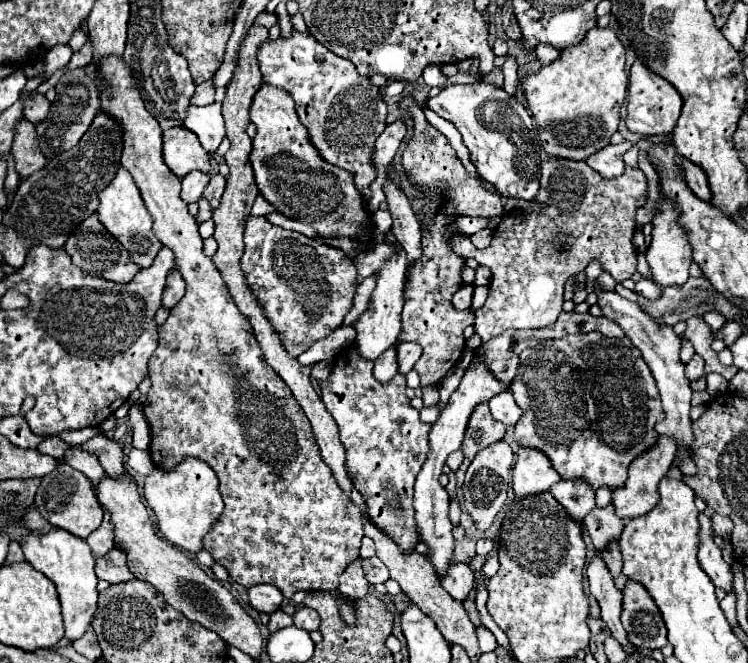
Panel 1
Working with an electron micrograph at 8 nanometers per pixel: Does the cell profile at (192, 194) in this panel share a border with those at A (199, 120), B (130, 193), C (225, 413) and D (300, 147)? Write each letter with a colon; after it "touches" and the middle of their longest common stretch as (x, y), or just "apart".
A: apart
B: apart
C: touches (180, 193)
D: apart

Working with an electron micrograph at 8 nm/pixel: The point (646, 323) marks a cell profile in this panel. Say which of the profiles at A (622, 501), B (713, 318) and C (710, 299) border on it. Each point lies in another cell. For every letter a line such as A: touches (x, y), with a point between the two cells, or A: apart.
A: touches (671, 436)
B: apart
C: touches (642, 310)

